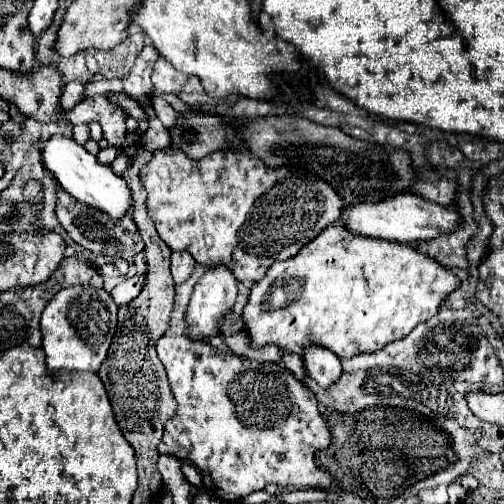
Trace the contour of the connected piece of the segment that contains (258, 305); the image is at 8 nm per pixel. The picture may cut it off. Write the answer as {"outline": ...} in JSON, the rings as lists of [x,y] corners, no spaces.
{"outline":[[[334,222],[294,258],[276,262],[266,272],[266,278],[254,282],[242,318],[250,346],[254,348],[276,344],[282,352],[302,356],[308,346],[324,346],[344,362],[356,354],[382,350],[386,344],[408,336],[420,322],[430,320],[438,312],[444,296],[458,286],[458,276],[436,260],[416,252],[412,246],[378,238],[358,238],[346,232],[340,222]]]}

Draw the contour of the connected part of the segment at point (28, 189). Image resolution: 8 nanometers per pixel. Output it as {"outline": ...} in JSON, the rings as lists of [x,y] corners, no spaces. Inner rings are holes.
{"outline":[[[30,180],[30,182],[26,182],[26,184],[24,184],[24,188],[22,188],[22,192],[24,192],[24,196],[26,196],[32,204],[42,206],[44,188],[42,188],[42,184],[40,184],[38,180]]]}

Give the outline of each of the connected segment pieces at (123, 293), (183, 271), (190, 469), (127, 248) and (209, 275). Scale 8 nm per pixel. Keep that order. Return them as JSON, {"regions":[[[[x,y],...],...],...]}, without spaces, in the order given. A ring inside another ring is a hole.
{"regions":[[[[132,276],[132,278],[126,278],[124,282],[120,282],[112,292],[112,300],[118,304],[118,306],[124,306],[128,302],[132,302],[138,294],[140,294],[140,288],[142,288],[142,282],[144,276]]],[[[172,252],[172,278],[174,278],[174,282],[178,286],[192,276],[194,268],[196,268],[196,262],[194,262],[194,258],[190,254]]],[[[182,464],[182,472],[184,472],[184,476],[186,476],[186,480],[190,482],[190,484],[194,484],[194,486],[202,486],[202,476],[200,476],[200,472],[198,472],[198,468],[194,468],[192,464]]],[[[58,186],[56,198],[58,198],[56,216],[62,224],[62,228],[68,232],[68,236],[76,244],[92,250],[94,254],[106,254],[106,256],[114,256],[114,258],[130,258],[144,248],[144,242],[138,234],[138,228],[130,216],[122,218],[122,222],[114,222],[104,212],[88,212],[88,206],[82,206],[78,200],[70,198],[70,194],[66,194],[66,190],[62,190],[62,186]]],[[[224,266],[208,270],[194,286],[186,310],[190,338],[210,340],[220,336],[218,324],[222,324],[222,318],[234,308],[236,296],[238,288],[230,270],[226,270]]]]}

